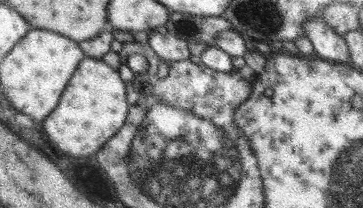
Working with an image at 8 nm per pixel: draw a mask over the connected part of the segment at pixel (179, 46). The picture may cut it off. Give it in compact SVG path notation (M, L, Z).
M156 30L150 31L148 44L152 50L156 51L161 60L157 70L157 75L160 78L166 78L172 62L189 60L191 56L190 51L188 51L188 43L169 33L159 34Z

